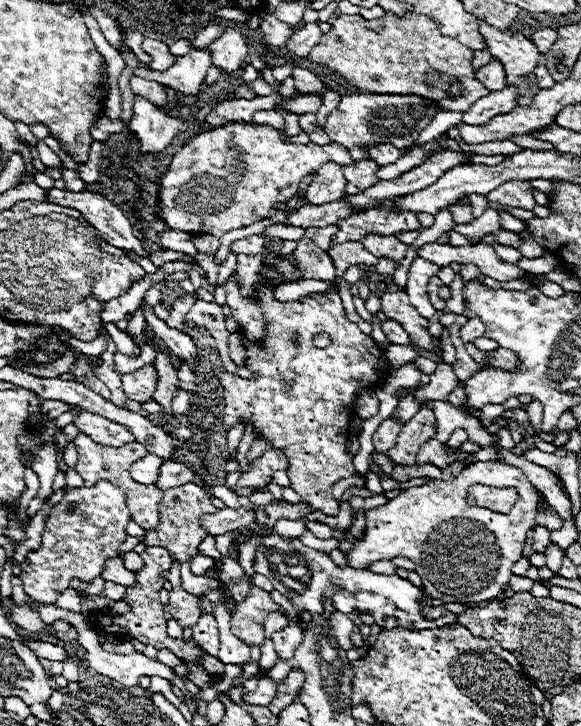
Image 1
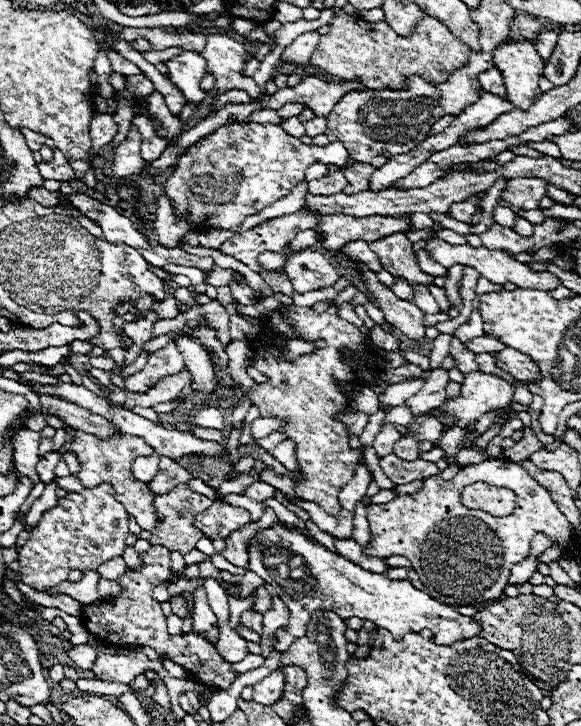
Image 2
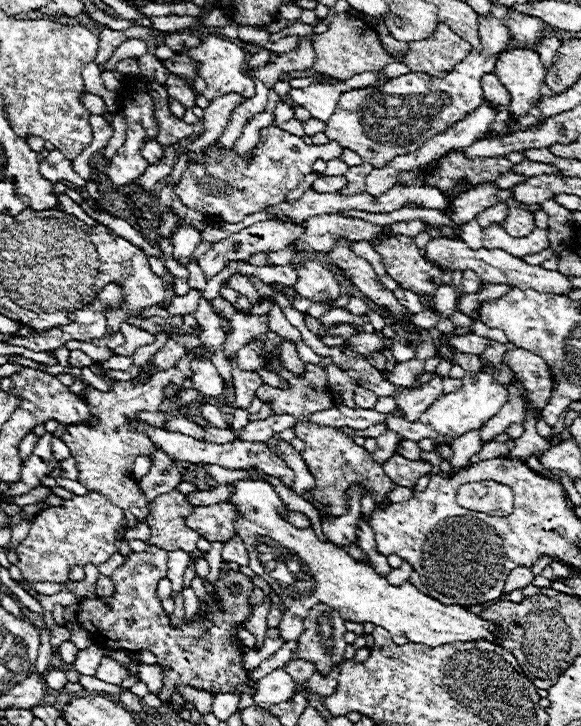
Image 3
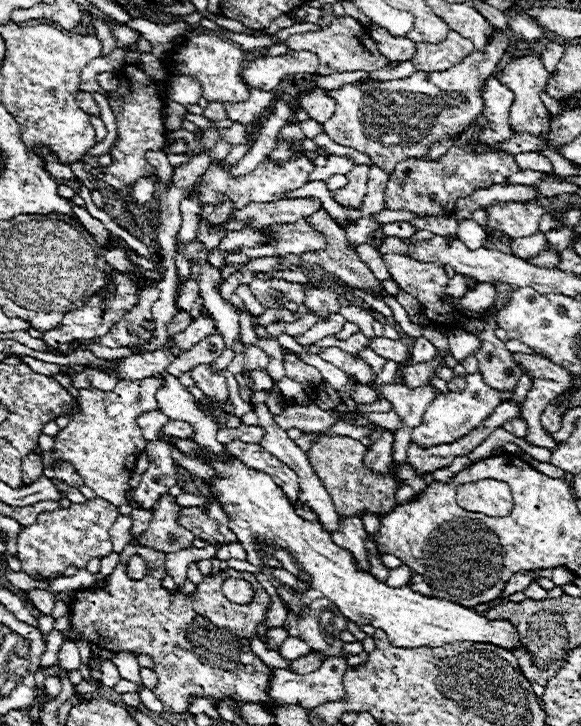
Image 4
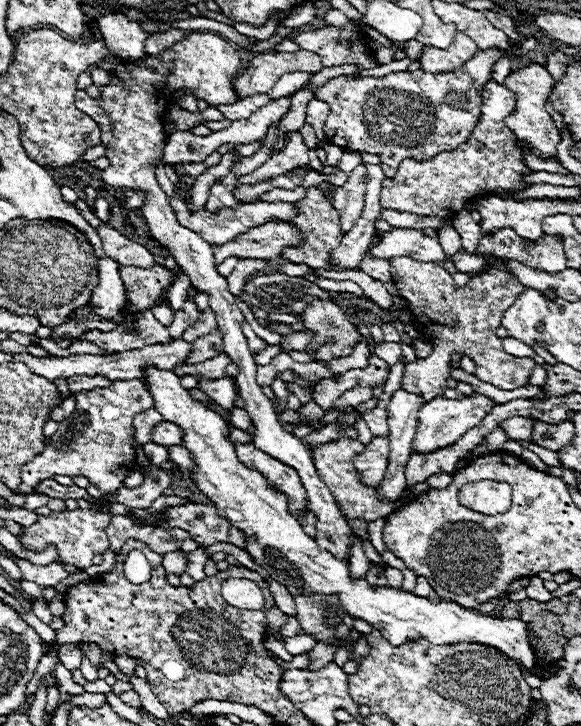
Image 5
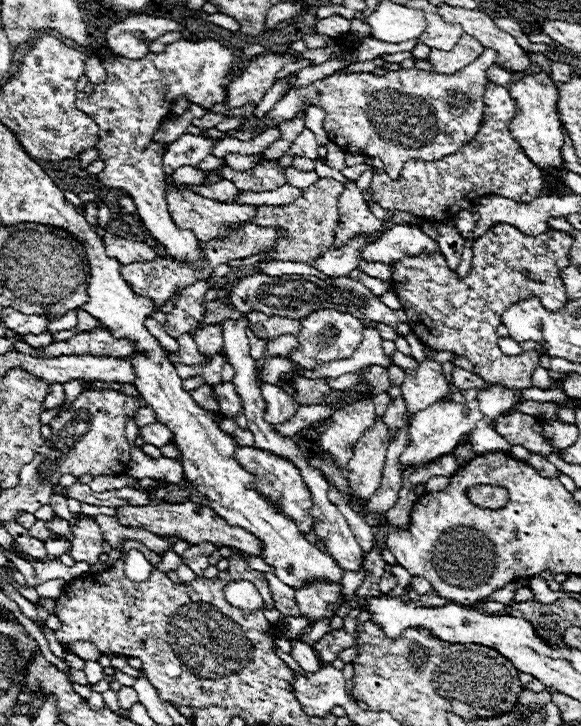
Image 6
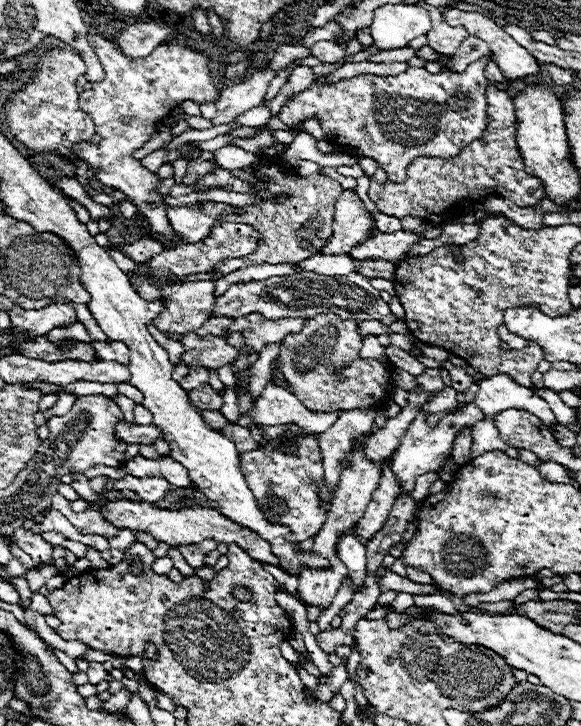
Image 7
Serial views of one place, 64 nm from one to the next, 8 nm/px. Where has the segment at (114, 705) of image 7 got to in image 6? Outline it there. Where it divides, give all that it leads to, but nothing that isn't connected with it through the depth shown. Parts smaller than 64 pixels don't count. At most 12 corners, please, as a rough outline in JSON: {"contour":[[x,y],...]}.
{"contour":[[124,686],[118,692],[122,708],[130,708],[138,702],[134,688]]}

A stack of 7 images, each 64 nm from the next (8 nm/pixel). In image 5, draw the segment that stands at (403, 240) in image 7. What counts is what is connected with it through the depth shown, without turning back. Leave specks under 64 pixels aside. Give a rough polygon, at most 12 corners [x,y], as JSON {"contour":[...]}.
{"contour":[[410,228],[386,232],[370,248],[384,260],[410,256],[420,262],[446,262],[438,236]]}

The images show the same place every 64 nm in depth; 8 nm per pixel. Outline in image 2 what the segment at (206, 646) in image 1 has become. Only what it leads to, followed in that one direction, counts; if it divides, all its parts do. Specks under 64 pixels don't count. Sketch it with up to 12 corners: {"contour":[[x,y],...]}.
{"contour":[[194,592],[192,630],[216,644],[218,626],[206,592]]}

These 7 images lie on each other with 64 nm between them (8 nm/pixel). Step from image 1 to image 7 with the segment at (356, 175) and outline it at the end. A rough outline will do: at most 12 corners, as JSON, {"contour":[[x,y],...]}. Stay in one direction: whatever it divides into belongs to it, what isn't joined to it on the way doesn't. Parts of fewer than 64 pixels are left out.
{"contour":[[354,190],[336,200],[332,238],[322,254],[350,254],[374,220]]}

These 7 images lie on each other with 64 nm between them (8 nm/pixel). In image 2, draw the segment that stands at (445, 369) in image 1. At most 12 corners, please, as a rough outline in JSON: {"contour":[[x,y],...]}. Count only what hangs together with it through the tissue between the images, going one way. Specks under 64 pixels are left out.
{"contour":[[432,370],[424,388],[406,400],[414,416],[446,402],[448,370]]}

